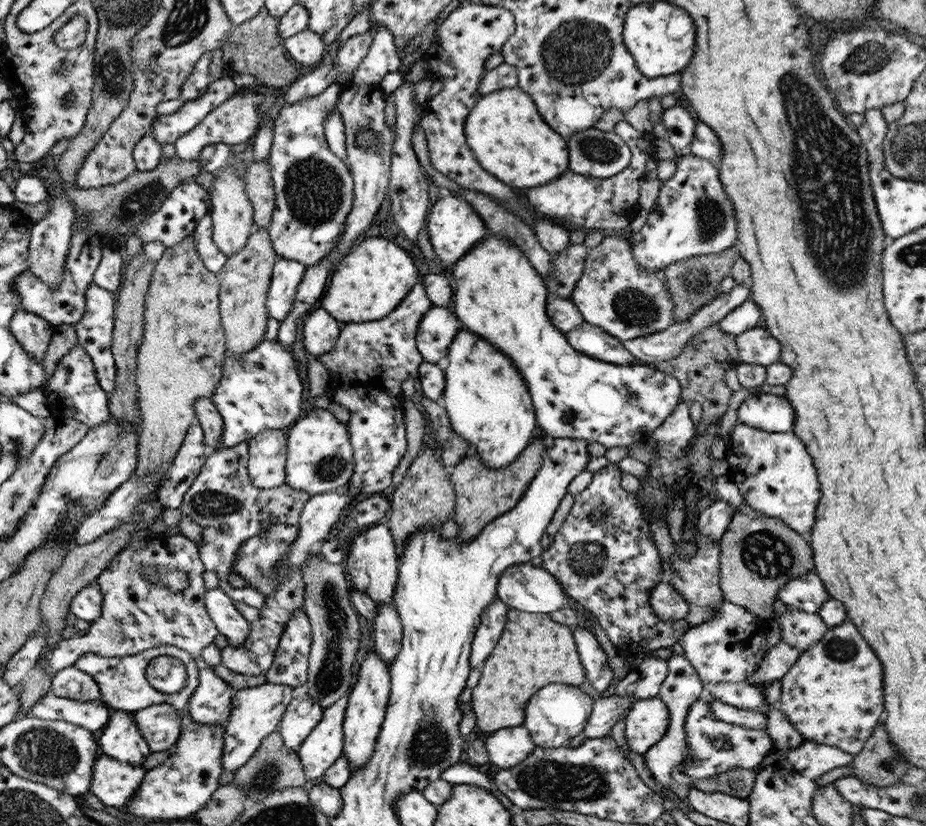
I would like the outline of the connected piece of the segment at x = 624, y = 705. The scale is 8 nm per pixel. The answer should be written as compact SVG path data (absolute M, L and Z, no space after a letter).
M613 692L602 694L594 701L592 712L584 727L586 738L600 738L610 733L612 726L624 718L636 701L633 696L617 696Z

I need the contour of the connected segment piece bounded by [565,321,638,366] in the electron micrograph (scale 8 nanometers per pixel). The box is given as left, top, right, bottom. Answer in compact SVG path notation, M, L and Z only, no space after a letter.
M584 321L565 335L570 346L590 358L618 366L638 364L633 354L623 345L623 341L589 322Z

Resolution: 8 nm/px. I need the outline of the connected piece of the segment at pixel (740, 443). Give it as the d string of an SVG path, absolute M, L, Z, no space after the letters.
M739 419L736 421L734 431L727 442L726 462L729 469L726 475L730 482L734 482L740 490L744 502L754 510L766 516L779 518L786 526L802 536L808 536L816 520L816 511L819 507L821 490L817 479L817 470L813 465L813 457L807 451L805 444L793 434L770 433L744 425Z

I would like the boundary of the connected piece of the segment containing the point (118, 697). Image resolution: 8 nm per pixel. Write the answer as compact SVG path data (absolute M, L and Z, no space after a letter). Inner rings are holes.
M158 646L154 649L146 650L144 653L131 655L128 657L112 657L106 658L98 654L84 654L73 664L78 671L87 672L91 677L97 679L98 686L101 689L100 700L102 700L112 710L128 710L130 712L137 712L145 709L148 706L157 704L169 704L176 707L181 713L182 729L185 725L190 723L191 716L189 713L190 697L193 696L194 691L200 684L200 667L192 655L187 654L184 650L174 646ZM158 656L170 656L179 658L185 665L187 670L186 686L175 692L174 694L166 694L160 692L148 682L146 678L146 667L151 660Z

